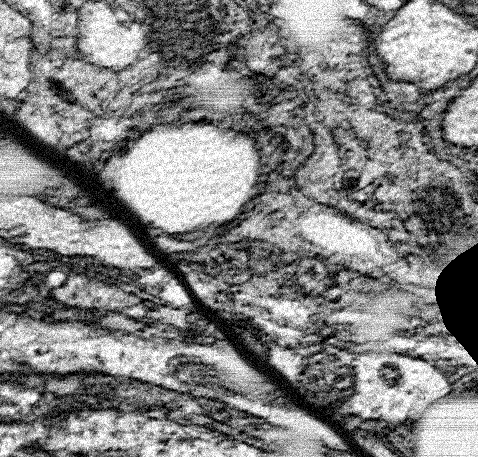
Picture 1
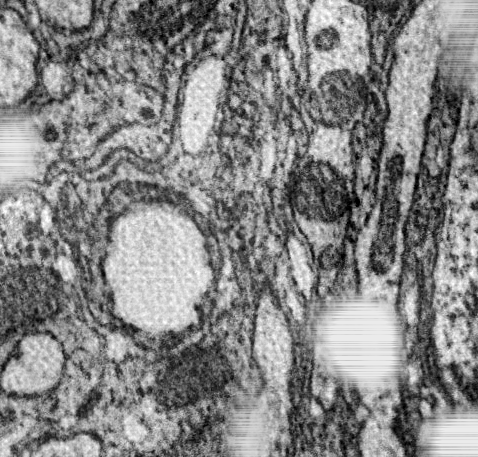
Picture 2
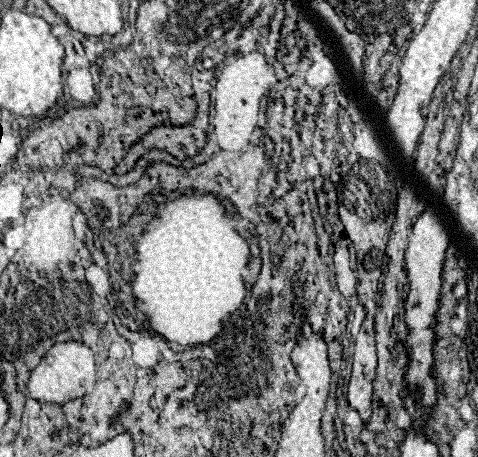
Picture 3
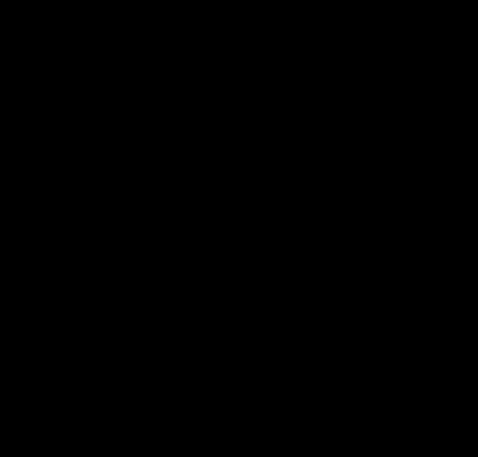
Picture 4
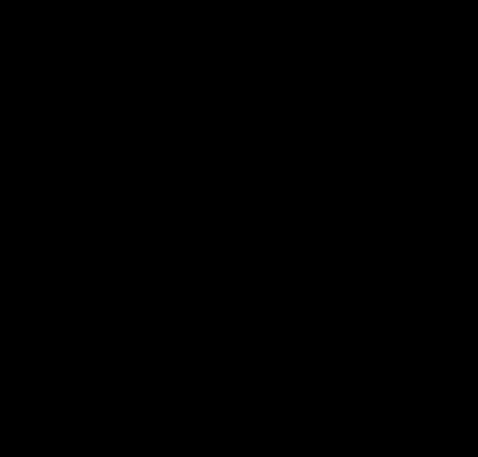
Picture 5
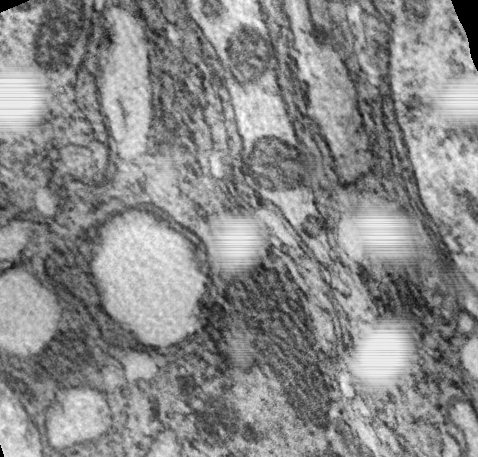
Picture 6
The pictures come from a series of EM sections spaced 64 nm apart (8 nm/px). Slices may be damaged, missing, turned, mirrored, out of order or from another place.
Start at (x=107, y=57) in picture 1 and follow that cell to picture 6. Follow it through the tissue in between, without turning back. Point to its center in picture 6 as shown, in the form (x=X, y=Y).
(x=81, y=413)

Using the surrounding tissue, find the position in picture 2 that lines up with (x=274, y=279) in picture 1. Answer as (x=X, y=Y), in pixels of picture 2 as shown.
(x=243, y=168)

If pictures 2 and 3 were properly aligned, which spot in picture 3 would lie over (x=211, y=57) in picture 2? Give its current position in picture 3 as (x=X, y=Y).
(x=245, y=65)

